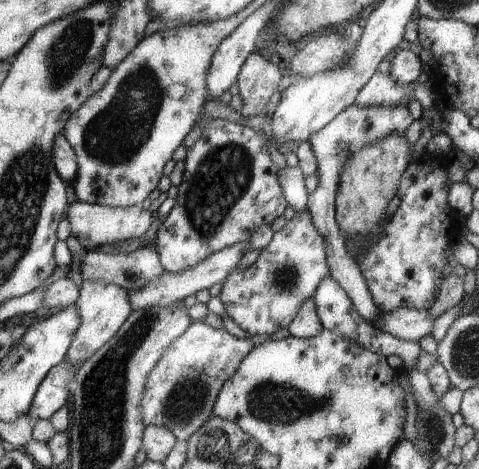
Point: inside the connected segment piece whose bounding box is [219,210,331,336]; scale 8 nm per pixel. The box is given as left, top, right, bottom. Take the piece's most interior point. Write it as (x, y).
(262, 298)

